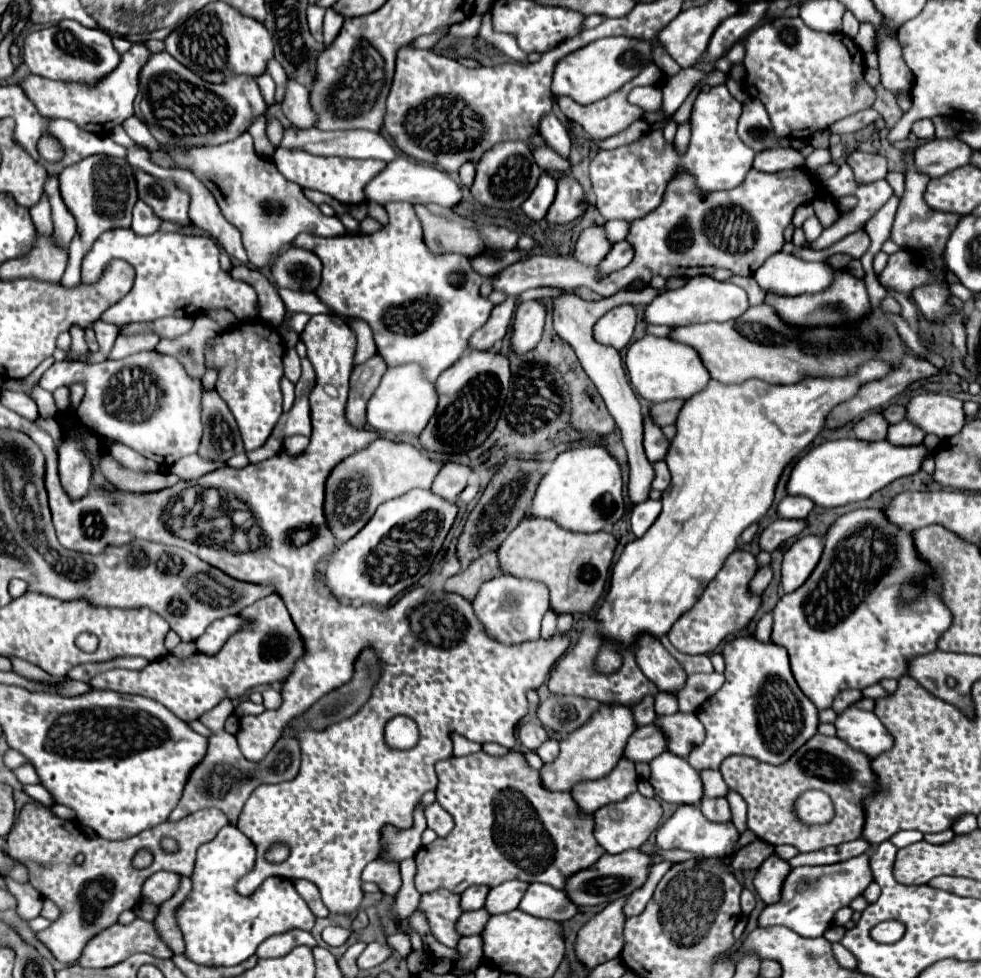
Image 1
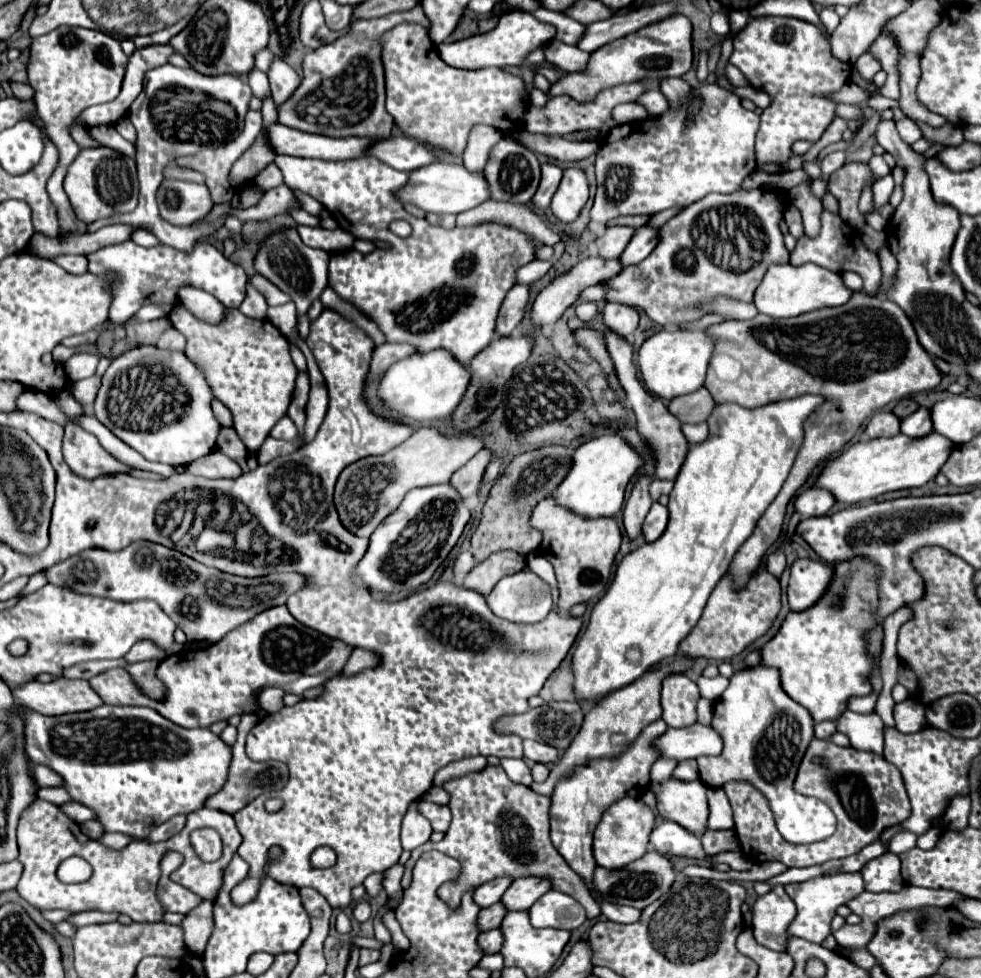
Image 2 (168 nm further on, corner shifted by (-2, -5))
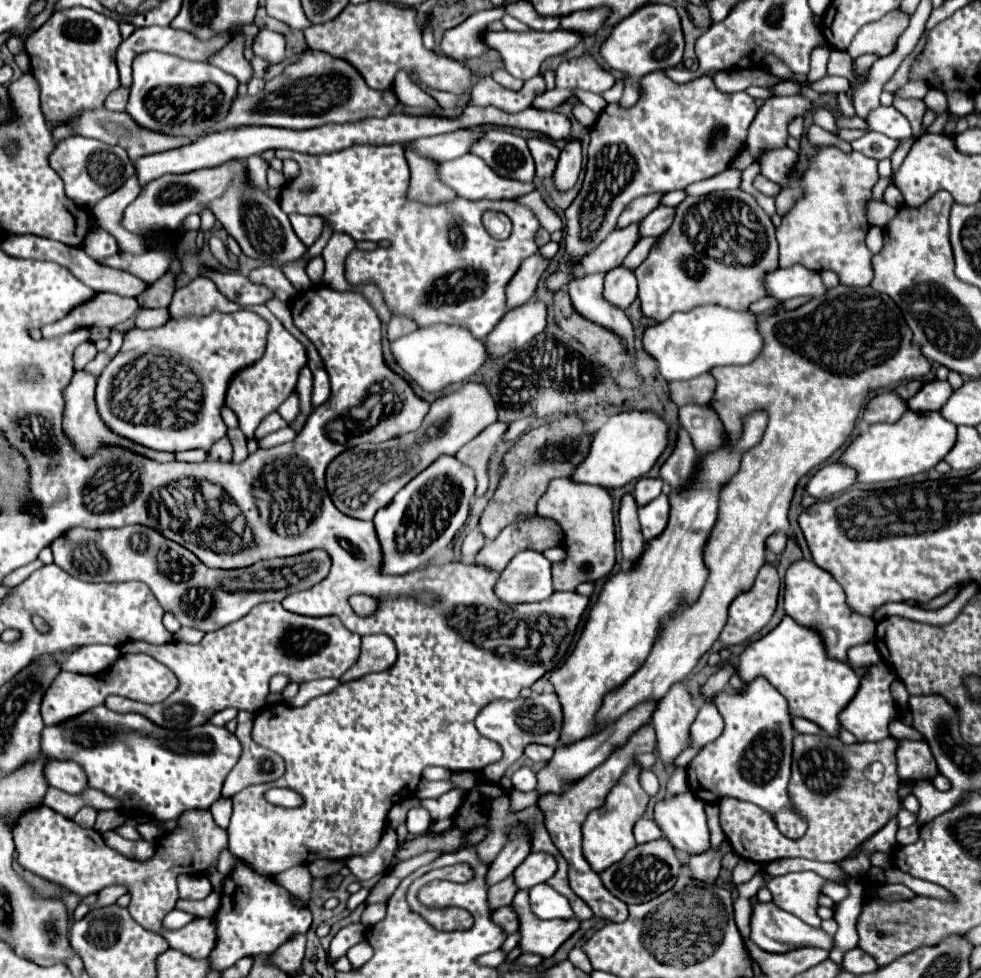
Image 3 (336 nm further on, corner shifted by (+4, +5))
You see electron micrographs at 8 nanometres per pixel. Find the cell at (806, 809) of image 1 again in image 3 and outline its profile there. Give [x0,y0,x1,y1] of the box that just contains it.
[685,677,807,839]

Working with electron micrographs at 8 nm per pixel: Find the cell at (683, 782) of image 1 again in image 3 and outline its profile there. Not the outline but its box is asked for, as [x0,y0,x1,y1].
[655,791,709,857]

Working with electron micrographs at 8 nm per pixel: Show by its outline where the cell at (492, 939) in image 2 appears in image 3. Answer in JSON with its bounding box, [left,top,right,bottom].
[493,905,519,933]

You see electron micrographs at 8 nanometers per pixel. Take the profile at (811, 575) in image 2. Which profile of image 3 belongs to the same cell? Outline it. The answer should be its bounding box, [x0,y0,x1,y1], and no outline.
[785,561,875,663]

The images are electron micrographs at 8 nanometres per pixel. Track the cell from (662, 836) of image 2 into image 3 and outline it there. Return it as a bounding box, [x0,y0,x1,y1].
[633,819,663,843]

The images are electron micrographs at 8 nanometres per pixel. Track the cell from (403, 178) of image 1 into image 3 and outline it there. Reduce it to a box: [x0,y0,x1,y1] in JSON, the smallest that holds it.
[439,153,535,201]

